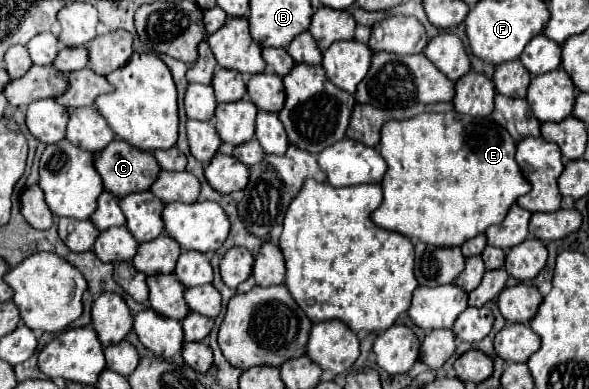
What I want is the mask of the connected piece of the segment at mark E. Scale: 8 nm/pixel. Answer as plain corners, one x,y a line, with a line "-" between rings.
451,111
421,113
403,121
387,121
381,129
379,153
387,163
387,173
381,181
383,203
371,215
373,223
435,247
459,247
485,233
487,227
499,225
517,197
531,189
515,161
515,141
491,119
477,119

